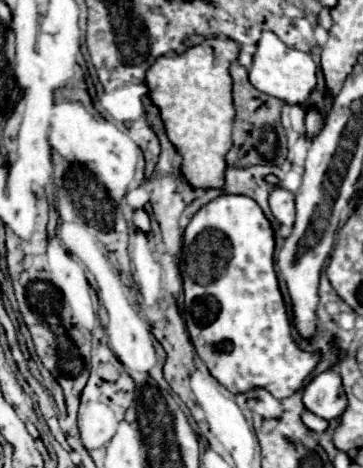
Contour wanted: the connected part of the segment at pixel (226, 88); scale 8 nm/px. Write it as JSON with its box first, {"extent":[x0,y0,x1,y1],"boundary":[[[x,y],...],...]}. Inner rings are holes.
{"extent":[146,39,238,189],"boundary":[[[208,39],[208,43],[202,43],[198,47],[192,47],[188,49],[186,53],[182,55],[176,55],[176,57],[158,57],[154,61],[154,65],[146,71],[146,87],[148,87],[148,95],[150,95],[150,101],[158,107],[160,111],[160,117],[164,121],[164,127],[166,127],[166,135],[170,139],[170,143],[176,147],[176,151],[182,155],[182,175],[184,179],[194,187],[194,189],[220,189],[224,185],[224,171],[226,171],[226,153],[228,149],[232,147],[232,119],[234,119],[234,107],[232,107],[232,77],[228,75],[228,67],[232,61],[236,61],[238,57],[238,45],[232,41],[232,39]]]}

